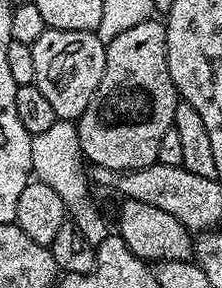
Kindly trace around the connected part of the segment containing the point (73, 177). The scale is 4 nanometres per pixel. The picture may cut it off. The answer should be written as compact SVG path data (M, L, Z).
M57 119L48 130L32 136L31 170L36 180L45 183L47 187L56 191L57 195L61 195L73 223L91 246L98 248L98 245L111 235L111 229L104 217L93 211L93 205L89 201L91 181L80 149L78 128L74 122Z

